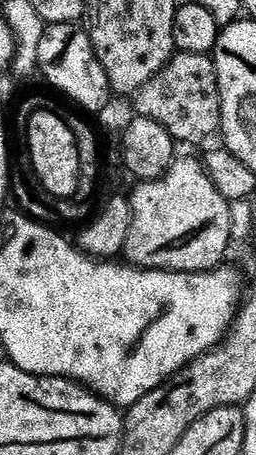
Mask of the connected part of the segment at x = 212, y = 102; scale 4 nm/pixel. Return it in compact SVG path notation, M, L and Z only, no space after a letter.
M176 52L142 88L135 91L134 113L141 118L157 120L176 143L199 142L219 130L219 85L215 63L205 54Z

